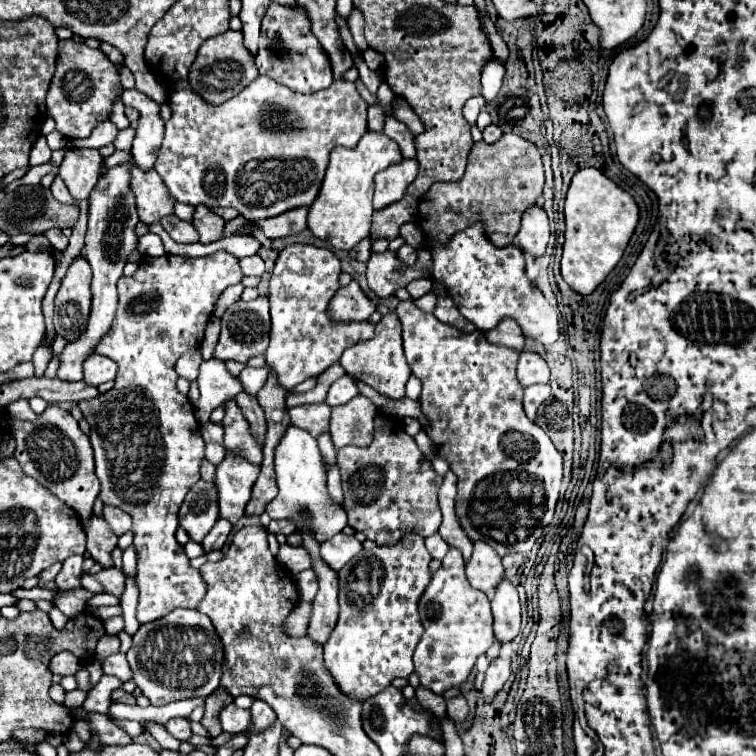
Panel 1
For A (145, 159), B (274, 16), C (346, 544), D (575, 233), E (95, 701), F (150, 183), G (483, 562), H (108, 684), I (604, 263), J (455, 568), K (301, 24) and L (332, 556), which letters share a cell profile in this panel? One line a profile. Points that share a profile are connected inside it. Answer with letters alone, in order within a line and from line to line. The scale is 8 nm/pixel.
A
B K
C L
D I
E H
F
G
J

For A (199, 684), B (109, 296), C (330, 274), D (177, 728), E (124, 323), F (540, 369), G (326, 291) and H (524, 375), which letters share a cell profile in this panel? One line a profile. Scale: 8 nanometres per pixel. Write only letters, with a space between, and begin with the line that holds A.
A
B
C G
D
E
F H

